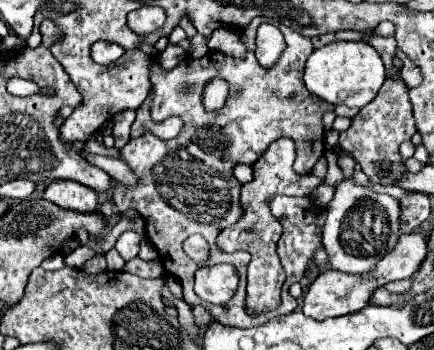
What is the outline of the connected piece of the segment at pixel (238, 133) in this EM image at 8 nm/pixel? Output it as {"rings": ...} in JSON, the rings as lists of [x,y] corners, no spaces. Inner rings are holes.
{"rings":[[[263,16],[254,18],[250,26],[244,30],[244,40],[248,44],[248,52],[244,58],[230,58],[218,52],[208,52],[202,58],[184,58],[172,70],[162,70],[158,62],[152,64],[150,68],[150,80],[154,86],[154,100],[150,106],[152,120],[162,122],[168,116],[180,116],[186,122],[186,128],[174,140],[160,140],[160,138],[154,138],[152,134],[144,134],[136,140],[130,140],[120,152],[122,152],[122,158],[134,170],[134,174],[138,176],[140,186],[124,188],[116,184],[112,188],[112,202],[116,210],[134,208],[146,220],[146,236],[156,246],[164,262],[164,270],[176,276],[178,282],[182,284],[184,300],[188,306],[196,306],[196,294],[192,290],[192,284],[194,284],[194,272],[200,268],[200,264],[194,264],[194,260],[190,260],[190,256],[186,256],[186,252],[182,250],[182,244],[188,236],[200,234],[210,244],[210,258],[202,262],[202,266],[230,262],[238,268],[240,286],[234,298],[226,306],[204,304],[204,308],[208,308],[210,316],[216,322],[224,326],[236,326],[236,328],[262,326],[270,320],[270,316],[290,314],[298,306],[298,302],[288,294],[288,286],[304,278],[312,262],[312,254],[320,246],[320,230],[316,228],[318,208],[312,204],[310,198],[278,195],[268,199],[271,213],[284,226],[284,234],[278,242],[276,252],[286,270],[286,282],[282,286],[280,308],[276,308],[274,312],[268,312],[266,316],[256,316],[256,318],[248,316],[244,312],[244,298],[247,294],[250,252],[226,254],[216,248],[216,234],[222,228],[234,224],[242,214],[240,184],[232,176],[232,166],[254,164],[272,140],[278,140],[280,136],[290,136],[296,140],[294,172],[300,176],[310,174],[318,158],[324,154],[322,116],[324,112],[334,110],[332,104],[326,104],[320,98],[312,96],[302,82],[304,62],[314,50],[310,38],[304,38],[292,32],[290,28],[282,26],[282,34],[286,38],[286,50],[282,58],[270,70],[264,70],[258,64],[255,57],[256,33],[264,19]],[[214,76],[222,76],[230,82],[230,98],[224,110],[220,110],[218,114],[208,114],[202,108],[202,90]],[[186,84],[190,84],[190,92],[182,92]]]}

